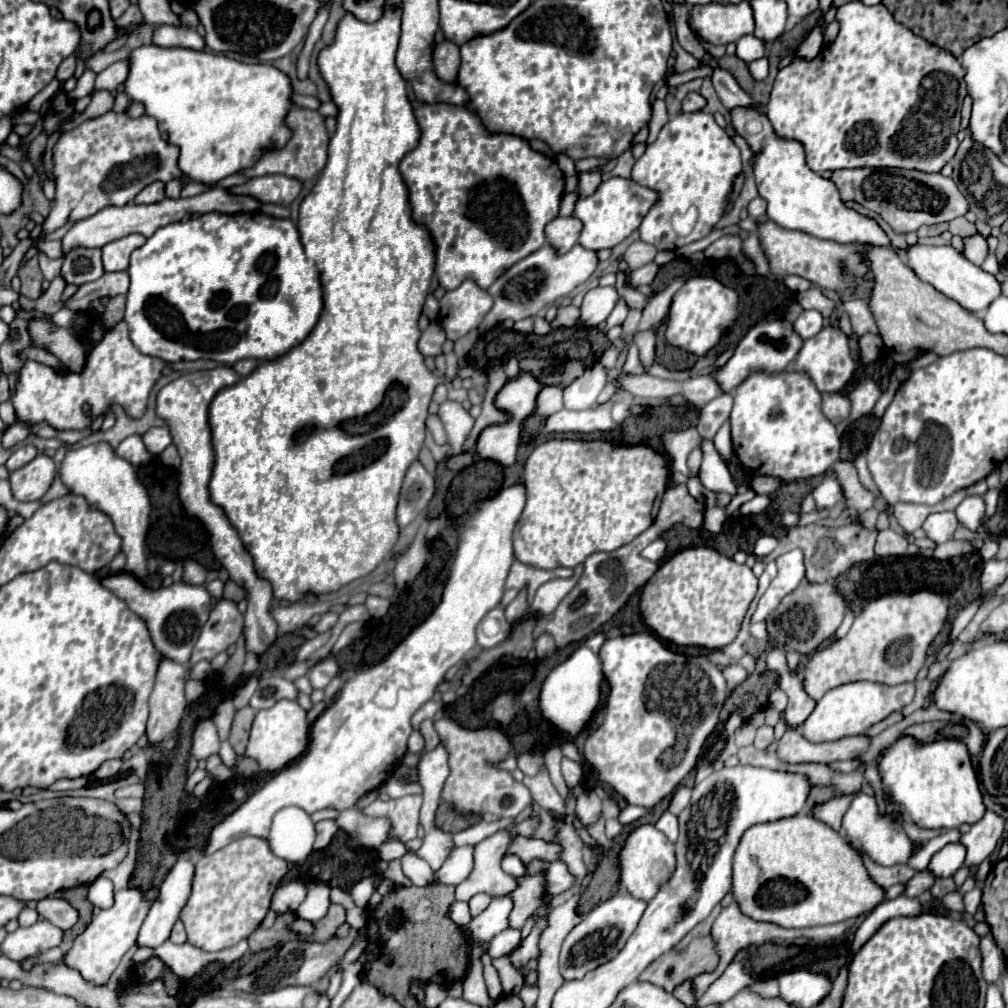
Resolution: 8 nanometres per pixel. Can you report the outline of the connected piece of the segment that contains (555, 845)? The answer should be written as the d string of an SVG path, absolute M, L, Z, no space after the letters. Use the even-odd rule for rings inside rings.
M515 835L511 839L511 845L507 847L507 853L515 853L523 865L529 865L531 861L559 861L563 847L559 841L543 841L539 837L523 837Z

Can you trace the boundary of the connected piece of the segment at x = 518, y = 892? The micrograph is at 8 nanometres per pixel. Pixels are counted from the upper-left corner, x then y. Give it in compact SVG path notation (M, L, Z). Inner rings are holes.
M525 873L523 877L517 877L517 887L511 893L507 893L507 897L515 901L509 917L509 927L523 929L525 921L545 905L545 895L547 889L543 873Z

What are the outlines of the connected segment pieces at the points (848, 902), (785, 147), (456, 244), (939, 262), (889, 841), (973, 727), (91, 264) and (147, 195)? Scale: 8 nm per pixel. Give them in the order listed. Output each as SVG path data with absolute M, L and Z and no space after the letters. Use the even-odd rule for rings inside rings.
M795 815L755 825L745 831L733 859L733 895L741 911L755 921L771 921L779 927L815 927L859 919L879 905L887 891L871 881L871 875L863 865L863 855L853 849L843 835L811 815Z
M733 109L733 127L739 135L745 139L751 139L753 149L757 149L757 159L753 167L755 183L759 197L767 201L767 219L775 221L779 227L789 231L803 231L807 235L813 235L817 239L829 239L835 243L851 245L879 245L879 247L891 247L889 235L881 229L881 225L867 215L861 215L859 211L845 205L845 201L839 197L839 189L831 179L821 177L819 173L811 171L805 163L805 151L799 141L793 139L777 139L769 119L765 115L759 115L751 109ZM749 123L759 123L761 129L751 133Z
M421 105L415 109L421 127L419 145L409 151L399 169L409 189L413 221L427 227L435 243L435 275L443 289L455 289L463 279L473 279L489 289L511 265L545 245L545 225L557 217L565 179L557 161L533 151L521 137L487 133L483 121L463 107Z
M909 245L905 249L905 263L909 269L913 269L913 273L925 281L931 283L937 291L941 291L943 295L947 295L949 299L957 301L961 307L973 311L973 313L981 313L987 311L987 307L1001 295L1001 283L995 279L995 275L983 271L981 267L973 265L971 261L967 261L963 255L959 255L957 249L953 249L951 245Z
M857 793L851 801L851 807L843 815L843 831L849 841L859 843L861 849L879 865L903 865L911 859L915 841L909 839L909 835L903 829L903 821L899 821L895 815L881 815L875 795Z
M961 723L965 729L967 729L967 735L963 737L963 741L969 745L969 751L971 751L971 755L975 755L975 753L979 753L979 749L983 747L983 735L981 735L981 729L979 729L979 725L977 723Z
M71 249L71 253L63 255L61 277L67 285L83 285L99 279L105 273L101 265L101 249Z
M155 181L155 183L147 185L141 193L137 193L135 203L159 203L163 197L165 197L165 183Z

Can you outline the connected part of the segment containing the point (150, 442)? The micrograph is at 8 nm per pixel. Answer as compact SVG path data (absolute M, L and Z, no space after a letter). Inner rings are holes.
M153 427L145 435L141 435L141 439L143 439L147 451L153 455L163 453L163 449L171 445L171 433L167 427Z

